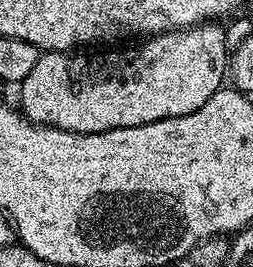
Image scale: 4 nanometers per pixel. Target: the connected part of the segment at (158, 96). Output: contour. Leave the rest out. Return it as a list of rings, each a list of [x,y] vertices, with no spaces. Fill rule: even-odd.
[[[211,20],[201,22],[199,26],[189,26],[187,30],[169,30],[163,34],[156,34],[139,41],[142,43],[139,44],[138,50],[114,50],[118,48],[110,48],[107,49],[110,50],[107,54],[86,54],[90,52],[67,52],[65,50],[47,50],[39,53],[31,74],[20,84],[19,90],[22,90],[18,94],[19,100],[22,101],[20,109],[28,121],[35,122],[37,126],[55,126],[61,130],[76,132],[77,134],[99,134],[116,128],[136,128],[140,124],[152,124],[156,120],[164,120],[165,118],[188,116],[192,112],[196,112],[196,108],[200,108],[208,100],[212,100],[212,96],[217,90],[223,89],[224,83],[227,81],[228,46],[226,50],[226,30],[222,26],[225,25]]]

